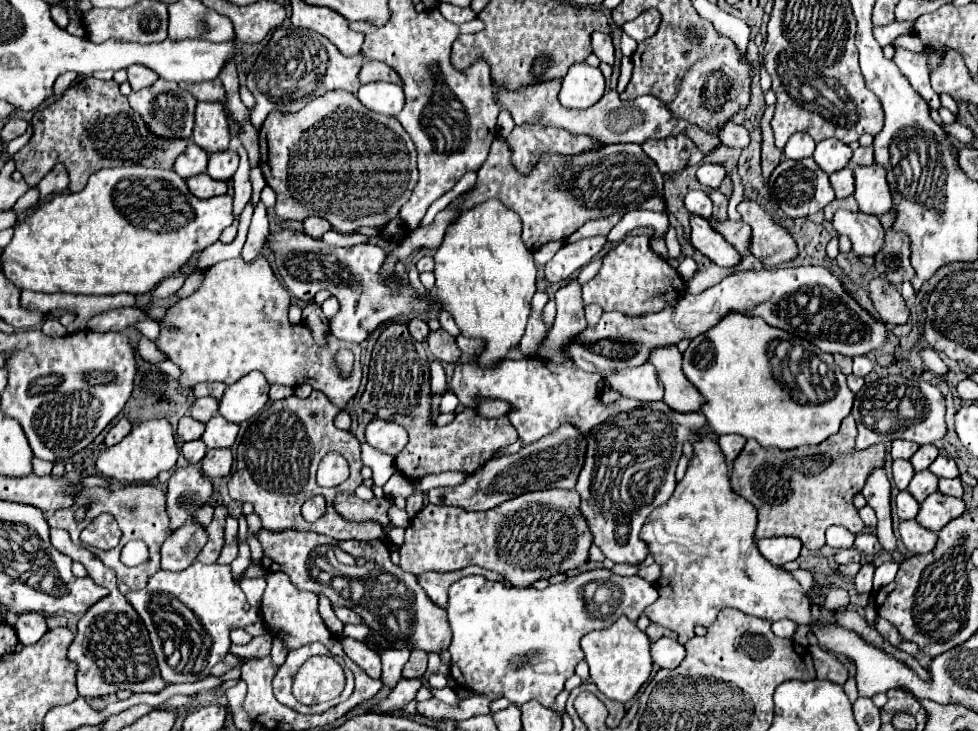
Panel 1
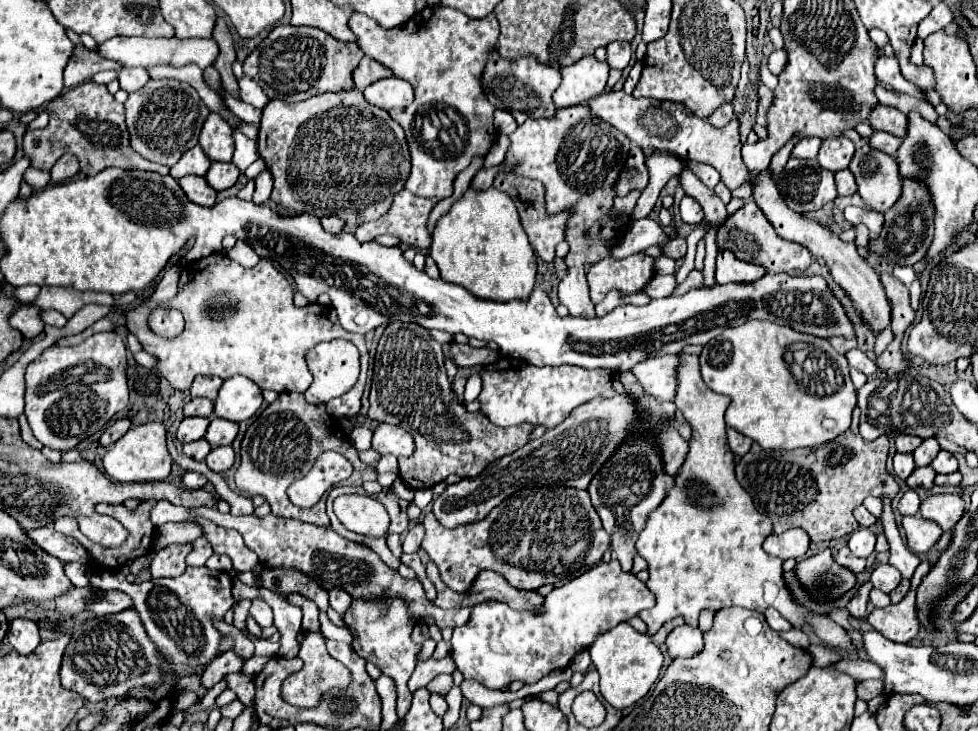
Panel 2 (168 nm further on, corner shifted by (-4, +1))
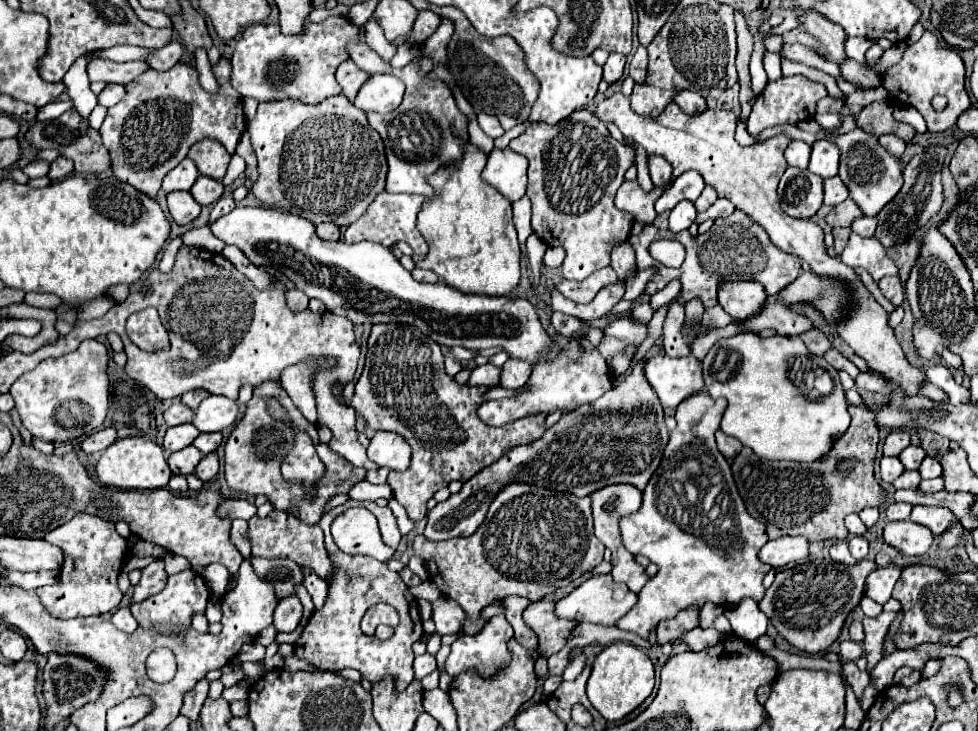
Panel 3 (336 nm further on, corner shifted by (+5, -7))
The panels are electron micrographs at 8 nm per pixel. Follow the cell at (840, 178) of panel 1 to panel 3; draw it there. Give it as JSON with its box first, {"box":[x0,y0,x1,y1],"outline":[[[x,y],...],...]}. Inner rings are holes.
{"box":[825,177,849,205],"outline":[[[831,177],[831,179],[825,179],[825,205],[839,205],[841,201],[845,201],[849,197],[849,191],[847,187],[843,185],[843,181],[839,177]]]}

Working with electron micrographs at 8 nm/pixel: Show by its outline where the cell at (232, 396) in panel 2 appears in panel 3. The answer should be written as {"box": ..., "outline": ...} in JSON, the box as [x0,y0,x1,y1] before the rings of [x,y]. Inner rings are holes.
{"box":[193,395,237,433],"outline":[[[209,395],[197,409],[193,425],[201,433],[223,431],[231,427],[237,419],[237,403],[223,395]]]}

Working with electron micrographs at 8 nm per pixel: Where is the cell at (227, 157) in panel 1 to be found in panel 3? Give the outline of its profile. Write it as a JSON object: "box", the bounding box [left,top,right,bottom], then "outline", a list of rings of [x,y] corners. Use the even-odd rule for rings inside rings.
{"box":[189,175,223,207],"outline":[[[199,175],[199,179],[195,181],[195,185],[191,187],[189,193],[195,197],[195,201],[199,205],[205,207],[205,205],[215,203],[223,195],[223,185],[219,181],[215,181],[215,179],[207,179],[207,177]]]}

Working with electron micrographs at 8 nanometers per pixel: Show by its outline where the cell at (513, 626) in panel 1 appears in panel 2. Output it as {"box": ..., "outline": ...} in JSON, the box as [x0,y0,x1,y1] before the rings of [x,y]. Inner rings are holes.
{"box":[451,561,656,689],"outline":[[[618,561],[610,563],[598,563],[596,567],[588,569],[586,573],[574,577],[572,581],[552,589],[542,603],[542,613],[532,611],[516,611],[500,601],[488,601],[488,603],[476,603],[472,607],[470,621],[464,627],[456,627],[451,638],[452,659],[456,663],[456,669],[462,671],[464,679],[474,679],[488,689],[502,689],[510,685],[512,681],[522,681],[524,685],[532,685],[546,677],[548,673],[556,669],[564,669],[570,665],[570,661],[584,649],[594,643],[594,639],[604,633],[610,627],[616,627],[620,621],[628,621],[636,617],[640,611],[654,607],[656,599],[652,591],[642,583],[636,575],[622,571]]]}

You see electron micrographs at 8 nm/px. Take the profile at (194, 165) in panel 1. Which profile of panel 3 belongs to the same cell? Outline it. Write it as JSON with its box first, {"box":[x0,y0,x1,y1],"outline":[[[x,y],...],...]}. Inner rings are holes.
{"box":[163,159,199,193],"outline":[[[183,159],[175,169],[171,169],[165,179],[163,179],[163,191],[171,193],[171,191],[189,191],[193,187],[193,183],[197,181],[199,173],[197,167],[191,159]]]}

